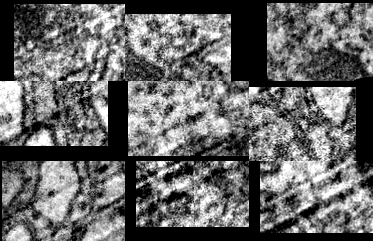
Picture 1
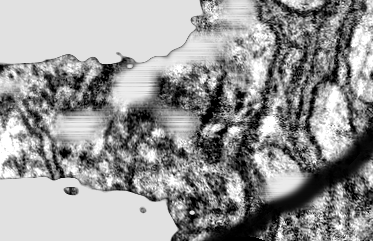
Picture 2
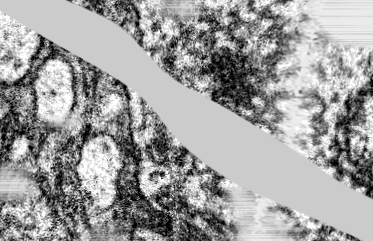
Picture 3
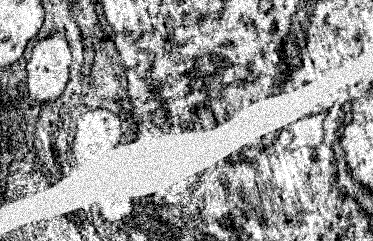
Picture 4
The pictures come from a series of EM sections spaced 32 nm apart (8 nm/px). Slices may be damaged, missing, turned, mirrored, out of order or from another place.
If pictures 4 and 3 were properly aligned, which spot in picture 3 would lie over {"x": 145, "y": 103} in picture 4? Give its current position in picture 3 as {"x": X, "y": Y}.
{"x": 143, "y": 132}

